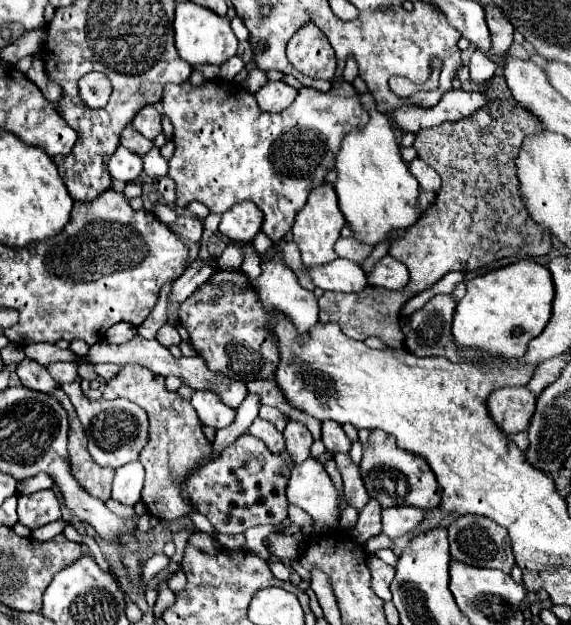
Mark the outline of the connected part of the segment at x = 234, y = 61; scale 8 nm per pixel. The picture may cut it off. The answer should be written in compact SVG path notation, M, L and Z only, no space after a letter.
M236 55L236 57L228 59L228 61L222 65L220 77L226 79L226 81L230 81L230 79L234 79L234 75L236 75L238 71L242 71L242 67L244 67L244 63L242 63L242 59Z

